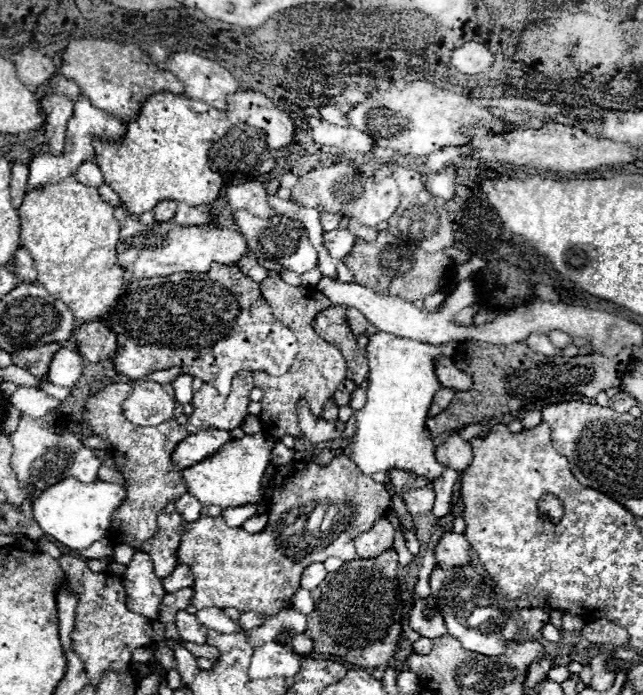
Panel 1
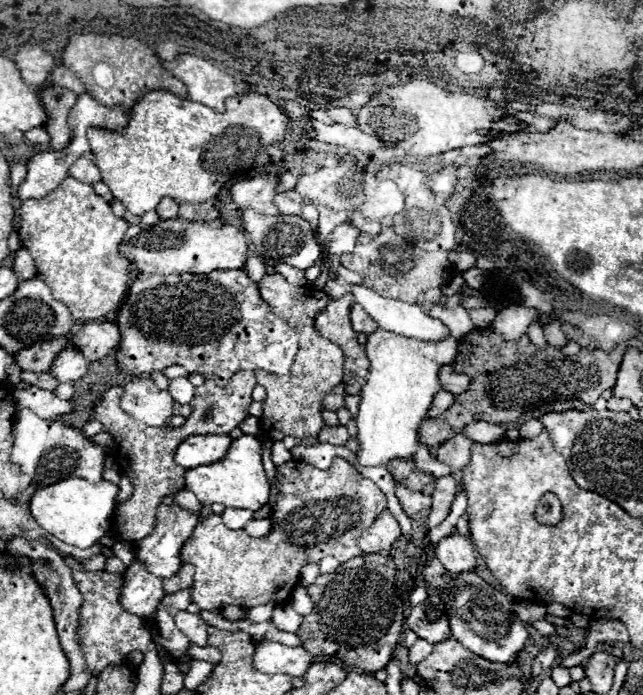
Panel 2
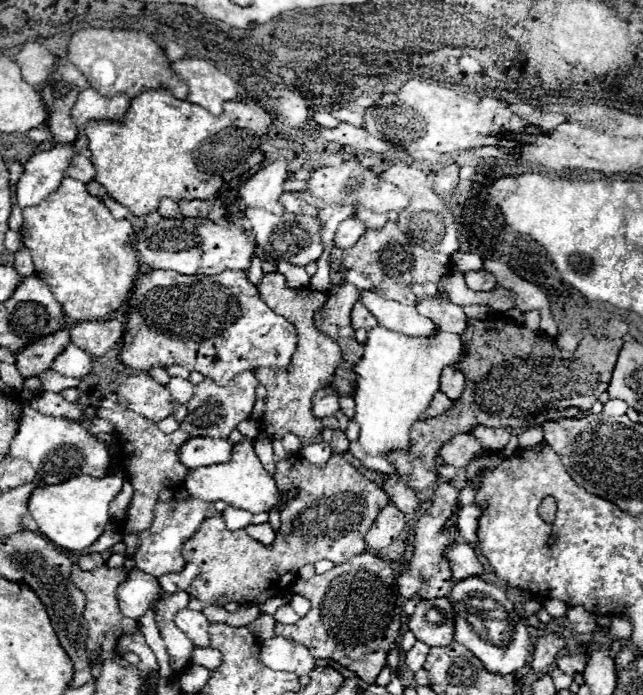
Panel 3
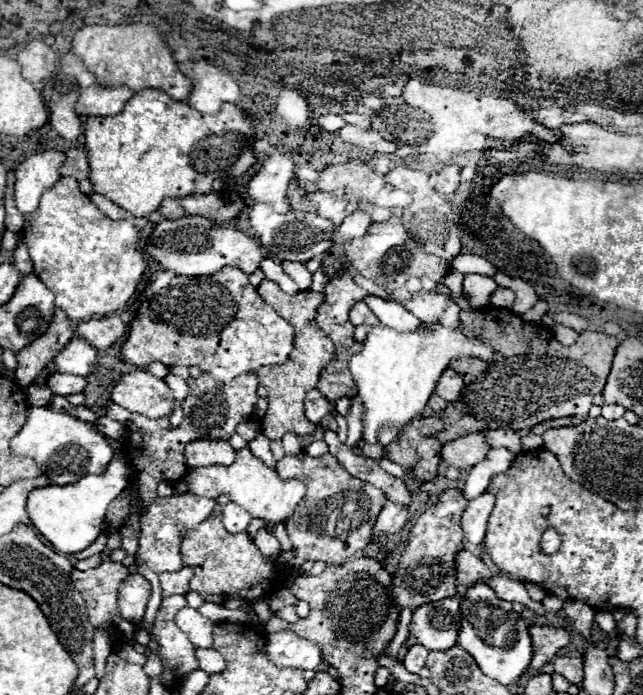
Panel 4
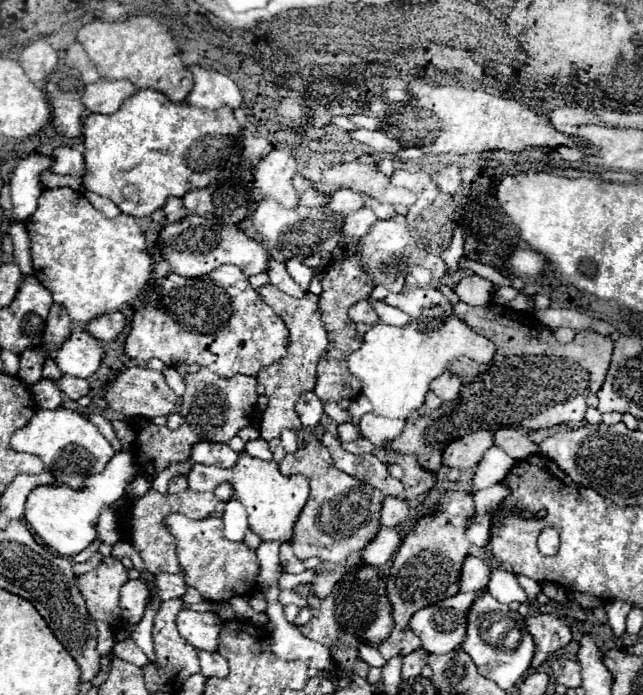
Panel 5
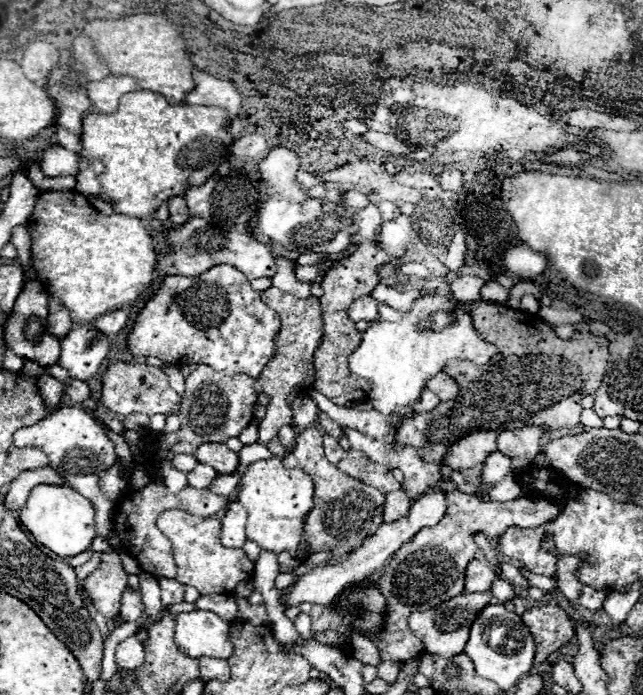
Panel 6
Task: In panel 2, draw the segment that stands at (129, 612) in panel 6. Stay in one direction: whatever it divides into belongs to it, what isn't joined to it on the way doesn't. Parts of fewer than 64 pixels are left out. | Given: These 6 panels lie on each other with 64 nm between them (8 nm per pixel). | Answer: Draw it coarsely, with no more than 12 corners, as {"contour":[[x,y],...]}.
{"contour":[[142,562],[124,572],[122,608],[152,618],[164,594],[162,580]]}

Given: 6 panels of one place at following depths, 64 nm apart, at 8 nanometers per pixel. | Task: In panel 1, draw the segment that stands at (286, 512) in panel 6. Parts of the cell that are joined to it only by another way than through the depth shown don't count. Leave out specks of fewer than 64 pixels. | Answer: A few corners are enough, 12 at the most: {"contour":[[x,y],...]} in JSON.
{"contour":[[276,438],[232,440],[182,470],[204,506],[262,498]]}

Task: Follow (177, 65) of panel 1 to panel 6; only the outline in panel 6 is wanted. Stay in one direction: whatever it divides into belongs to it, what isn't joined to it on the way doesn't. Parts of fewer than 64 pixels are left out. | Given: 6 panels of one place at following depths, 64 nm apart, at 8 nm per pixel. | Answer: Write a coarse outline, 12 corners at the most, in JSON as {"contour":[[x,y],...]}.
{"contour":[[194,68],[186,104],[220,106],[232,118],[242,98],[230,80]]}

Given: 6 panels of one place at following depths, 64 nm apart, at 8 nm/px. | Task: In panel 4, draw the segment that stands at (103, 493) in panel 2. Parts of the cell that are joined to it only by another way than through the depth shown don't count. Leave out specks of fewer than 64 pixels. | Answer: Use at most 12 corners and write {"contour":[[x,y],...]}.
{"contour":[[132,466],[36,488],[26,512],[62,554],[88,548]]}

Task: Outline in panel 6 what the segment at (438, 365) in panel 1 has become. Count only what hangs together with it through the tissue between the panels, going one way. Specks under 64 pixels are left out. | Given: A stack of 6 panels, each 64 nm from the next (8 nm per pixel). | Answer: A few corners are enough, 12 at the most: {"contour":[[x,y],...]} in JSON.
{"contour":[[448,374],[426,382],[440,400],[454,400],[458,384]]}

